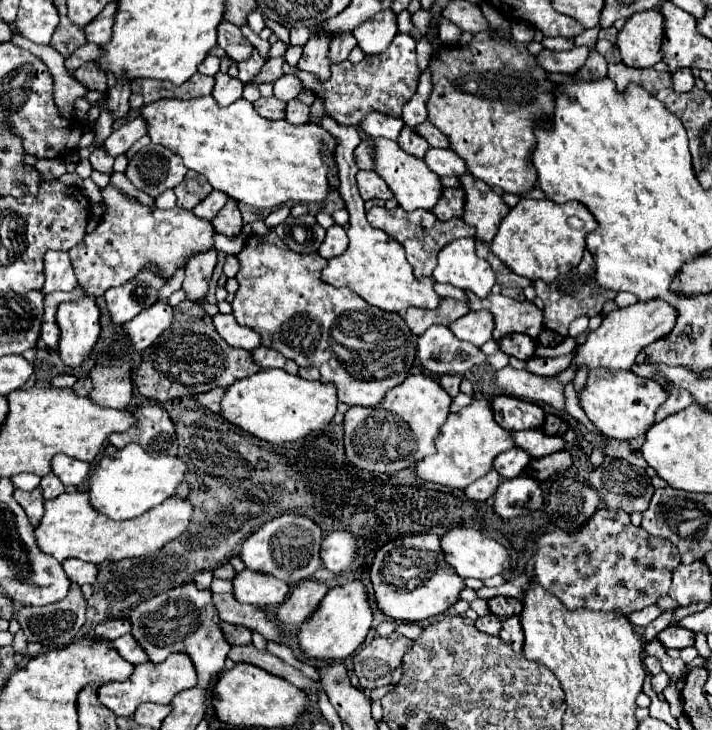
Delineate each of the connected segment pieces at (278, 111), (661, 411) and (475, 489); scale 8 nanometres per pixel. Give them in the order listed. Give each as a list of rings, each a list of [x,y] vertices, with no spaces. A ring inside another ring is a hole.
[[[261,97],[259,101],[253,103],[253,107],[261,117],[271,119],[271,121],[285,117],[285,103],[275,97]]]
[[[673,391],[673,393],[669,395],[669,399],[657,409],[655,421],[663,421],[665,417],[677,413],[679,409],[685,409],[685,407],[691,405],[691,403],[693,403],[693,397],[691,397],[687,391]]]
[[[489,471],[487,475],[483,475],[481,479],[477,479],[475,483],[471,483],[463,493],[467,499],[473,499],[473,501],[487,501],[493,491],[499,487],[501,483],[501,475],[497,475],[497,471]]]

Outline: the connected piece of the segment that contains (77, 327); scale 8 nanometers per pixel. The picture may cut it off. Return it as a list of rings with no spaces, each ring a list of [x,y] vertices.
[[[85,295],[57,307],[57,323],[61,329],[59,355],[65,365],[79,367],[91,353],[99,337],[99,307],[93,297]]]

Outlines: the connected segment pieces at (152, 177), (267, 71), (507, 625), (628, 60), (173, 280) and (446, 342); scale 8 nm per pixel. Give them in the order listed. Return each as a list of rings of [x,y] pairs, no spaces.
[[[153,143],[131,157],[125,169],[125,177],[153,199],[163,191],[177,187],[185,179],[185,173],[185,165],[177,159],[177,155]]]
[[[275,57],[275,59],[269,59],[263,67],[261,67],[261,71],[259,71],[259,75],[251,81],[251,85],[261,85],[261,83],[275,83],[281,75],[283,75],[283,69],[281,69],[281,65],[283,65],[283,57]]]
[[[519,617],[503,619],[503,627],[501,627],[499,637],[501,637],[505,643],[509,643],[509,645],[513,647],[513,651],[521,653],[521,647],[523,647],[523,631],[521,631]]]
[[[659,9],[635,13],[617,35],[617,49],[627,67],[653,67],[663,59],[663,15]]]
[[[185,263],[177,269],[173,277],[169,278],[158,293],[158,301],[167,301],[167,299],[177,290],[181,289],[181,285],[185,279]]]
[[[433,325],[419,335],[417,355],[429,375],[465,375],[473,365],[487,359],[471,343],[457,339],[445,325]]]

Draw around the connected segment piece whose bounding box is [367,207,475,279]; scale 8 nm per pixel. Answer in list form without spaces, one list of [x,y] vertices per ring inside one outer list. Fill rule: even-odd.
[[[373,207],[367,213],[367,221],[369,221],[371,227],[385,231],[391,239],[395,239],[397,243],[403,245],[407,261],[413,267],[413,275],[419,277],[419,279],[431,275],[433,265],[435,265],[435,257],[437,257],[437,253],[441,251],[443,245],[447,245],[449,241],[453,241],[457,237],[475,237],[473,227],[469,227],[461,219],[453,219],[453,221],[445,221],[443,223],[435,215],[431,215],[431,211],[425,211],[425,209],[417,209],[413,213],[407,213],[401,207],[395,207],[395,209]]]

